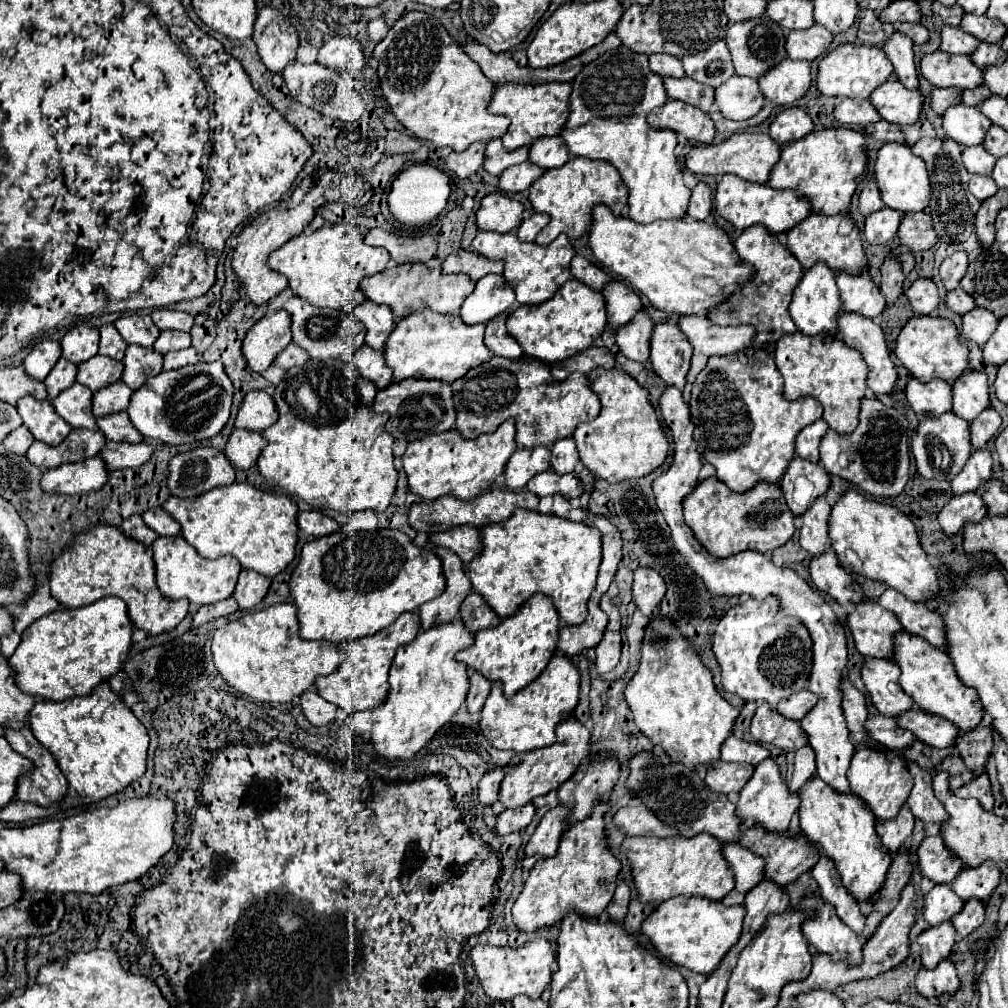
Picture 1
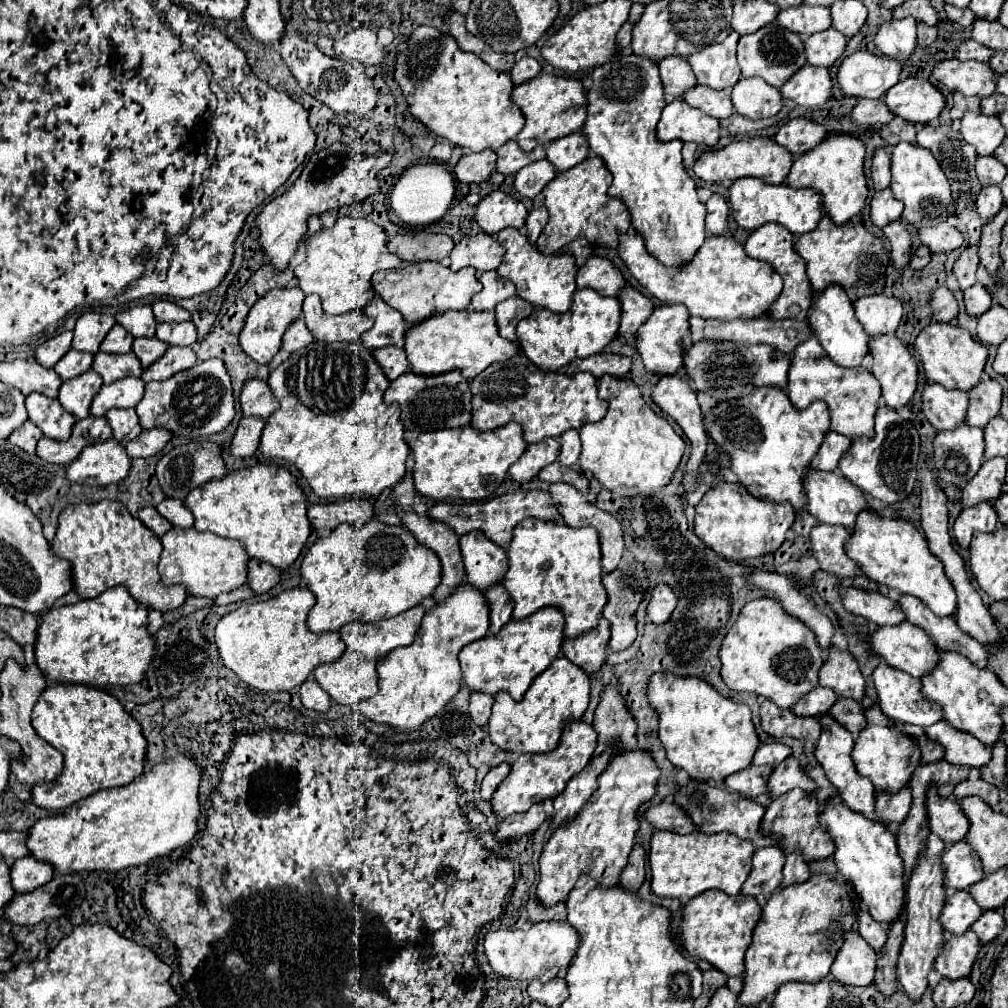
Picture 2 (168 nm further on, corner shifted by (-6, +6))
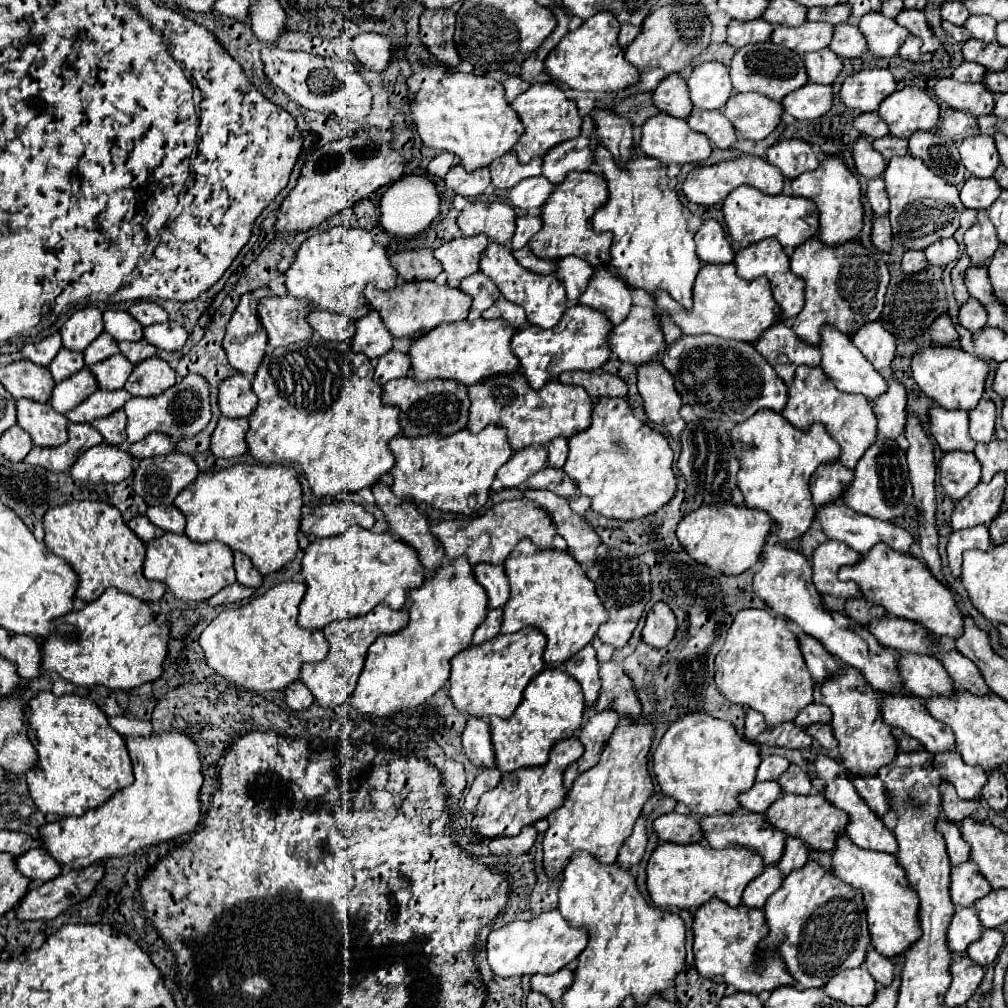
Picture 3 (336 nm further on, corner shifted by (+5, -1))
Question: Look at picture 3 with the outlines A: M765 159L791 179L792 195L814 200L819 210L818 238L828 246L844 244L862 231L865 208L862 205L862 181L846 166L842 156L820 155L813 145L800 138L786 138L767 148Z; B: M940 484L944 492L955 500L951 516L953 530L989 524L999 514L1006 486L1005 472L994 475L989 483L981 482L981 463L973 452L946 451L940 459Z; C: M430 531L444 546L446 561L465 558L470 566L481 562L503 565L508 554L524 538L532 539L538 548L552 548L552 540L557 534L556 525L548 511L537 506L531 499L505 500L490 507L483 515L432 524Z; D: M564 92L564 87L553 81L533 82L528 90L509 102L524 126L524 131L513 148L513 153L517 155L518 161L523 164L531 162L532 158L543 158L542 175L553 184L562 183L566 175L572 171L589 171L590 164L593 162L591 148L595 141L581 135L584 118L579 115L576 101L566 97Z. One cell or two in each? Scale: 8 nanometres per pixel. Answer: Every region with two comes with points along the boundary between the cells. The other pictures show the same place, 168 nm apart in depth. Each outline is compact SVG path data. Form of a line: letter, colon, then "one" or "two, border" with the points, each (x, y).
A: two, border (820, 156), (817, 167), (800, 173), (792, 180)
B: two, border (980, 482), (967, 492), (955, 502)
C: one
D: two, border (580, 134), (552, 146), (543, 157)

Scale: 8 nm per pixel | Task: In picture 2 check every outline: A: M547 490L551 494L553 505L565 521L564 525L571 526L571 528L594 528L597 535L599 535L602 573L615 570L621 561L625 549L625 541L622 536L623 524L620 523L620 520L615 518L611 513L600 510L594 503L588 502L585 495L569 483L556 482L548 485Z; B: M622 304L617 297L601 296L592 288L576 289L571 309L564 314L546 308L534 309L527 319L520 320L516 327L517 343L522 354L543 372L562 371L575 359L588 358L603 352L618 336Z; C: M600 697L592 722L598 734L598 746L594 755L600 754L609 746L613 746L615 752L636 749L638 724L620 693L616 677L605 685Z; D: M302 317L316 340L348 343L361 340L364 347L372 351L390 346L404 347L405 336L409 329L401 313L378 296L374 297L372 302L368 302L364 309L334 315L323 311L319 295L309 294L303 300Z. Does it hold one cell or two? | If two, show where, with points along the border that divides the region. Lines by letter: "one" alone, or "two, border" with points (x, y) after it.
A: one
B: one
C: one
D: two, border (363, 309), (372, 322), (371, 326), (361, 336), (361, 339)

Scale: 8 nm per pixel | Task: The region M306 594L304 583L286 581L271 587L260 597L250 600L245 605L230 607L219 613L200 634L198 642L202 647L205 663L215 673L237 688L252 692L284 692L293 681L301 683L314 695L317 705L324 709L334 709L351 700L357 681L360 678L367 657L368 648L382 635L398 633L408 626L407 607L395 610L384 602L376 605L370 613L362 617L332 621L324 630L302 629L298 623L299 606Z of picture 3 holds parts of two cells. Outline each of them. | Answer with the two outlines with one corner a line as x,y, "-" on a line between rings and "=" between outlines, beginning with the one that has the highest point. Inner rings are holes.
290,580
271,587
268,592
245,605
239,604
219,613
198,638
205,663
237,688
252,692
284,692
290,683
299,680
301,667
305,663
319,663
328,656
329,644
323,630
302,629
297,623
299,606
305,594
304,583
=
384,602
376,605
370,613
362,617
332,621
324,627
324,638
328,640
329,651
324,661
305,663
301,667
299,680
314,695
317,705
324,709
334,709
351,700
367,657
368,648
382,635
398,633
408,626
407,607
395,610

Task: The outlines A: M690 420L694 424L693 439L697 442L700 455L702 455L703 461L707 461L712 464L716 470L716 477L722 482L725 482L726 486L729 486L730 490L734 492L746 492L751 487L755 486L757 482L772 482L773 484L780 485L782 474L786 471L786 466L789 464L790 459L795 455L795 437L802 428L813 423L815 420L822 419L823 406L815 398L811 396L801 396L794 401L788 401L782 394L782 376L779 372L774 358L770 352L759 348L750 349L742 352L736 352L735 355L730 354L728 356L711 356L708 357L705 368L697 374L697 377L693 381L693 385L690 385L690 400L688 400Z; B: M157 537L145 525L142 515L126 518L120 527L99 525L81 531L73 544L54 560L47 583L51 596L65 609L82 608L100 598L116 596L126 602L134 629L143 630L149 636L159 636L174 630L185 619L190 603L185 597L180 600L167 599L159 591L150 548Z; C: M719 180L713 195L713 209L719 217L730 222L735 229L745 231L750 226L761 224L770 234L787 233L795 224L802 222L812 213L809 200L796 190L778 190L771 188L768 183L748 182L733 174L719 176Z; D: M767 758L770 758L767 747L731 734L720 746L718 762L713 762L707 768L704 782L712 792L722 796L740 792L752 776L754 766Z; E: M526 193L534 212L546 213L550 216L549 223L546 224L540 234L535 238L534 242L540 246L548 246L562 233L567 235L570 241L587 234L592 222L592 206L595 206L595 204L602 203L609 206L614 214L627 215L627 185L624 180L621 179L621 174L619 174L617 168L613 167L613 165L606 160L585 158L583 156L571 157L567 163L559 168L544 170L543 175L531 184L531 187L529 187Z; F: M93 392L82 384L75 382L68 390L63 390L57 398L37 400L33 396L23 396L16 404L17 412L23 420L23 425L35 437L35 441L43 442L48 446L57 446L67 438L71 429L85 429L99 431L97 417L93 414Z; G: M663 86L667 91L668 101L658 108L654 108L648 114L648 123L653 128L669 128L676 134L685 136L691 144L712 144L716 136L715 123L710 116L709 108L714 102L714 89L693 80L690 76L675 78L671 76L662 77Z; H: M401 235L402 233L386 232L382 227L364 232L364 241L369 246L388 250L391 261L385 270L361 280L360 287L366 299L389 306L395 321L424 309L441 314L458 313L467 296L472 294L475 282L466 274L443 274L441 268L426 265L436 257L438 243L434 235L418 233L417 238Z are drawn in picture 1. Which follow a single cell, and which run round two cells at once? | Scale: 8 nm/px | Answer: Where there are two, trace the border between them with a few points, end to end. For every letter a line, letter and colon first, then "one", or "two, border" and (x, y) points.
A: one
B: two, border (120, 527), (119, 529), (127, 537), (149, 546)
C: one
D: two, border (719, 759), (731, 762), (746, 762), (753, 766)
E: one
F: two, border (52, 401), (54, 410), (72, 428)
G: two, border (668, 99), (674, 98), (686, 101), (709, 113)
H: two, border (425, 263), (405, 262), (391, 264)

